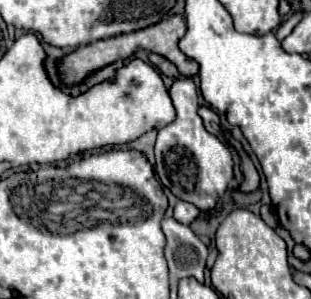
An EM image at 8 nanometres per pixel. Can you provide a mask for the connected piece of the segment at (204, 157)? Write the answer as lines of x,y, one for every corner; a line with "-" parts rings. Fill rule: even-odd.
188,77
174,79
170,87
170,97
176,107
176,119
158,129
154,155
156,155
156,175
160,183
172,191
182,201
194,203
198,209
212,209
216,201
226,191
230,179
232,179
232,153
228,147
218,141
214,135
210,135
204,129
204,123
200,119
198,111
198,87

